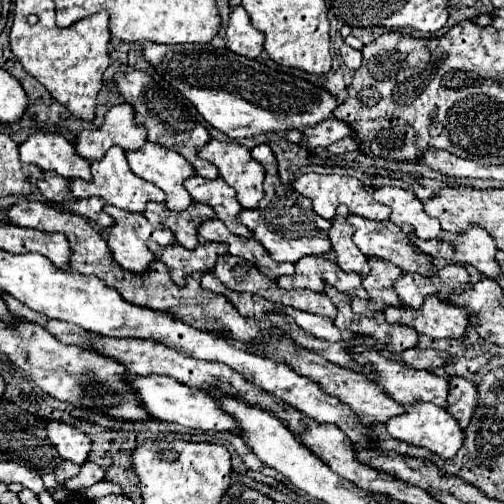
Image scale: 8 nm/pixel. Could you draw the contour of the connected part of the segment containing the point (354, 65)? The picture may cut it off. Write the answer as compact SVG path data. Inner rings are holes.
M346 43L340 47L340 55L344 59L344 63L350 67L350 69L358 69L360 67L360 61L362 61L362 51L356 51L352 47L348 47Z

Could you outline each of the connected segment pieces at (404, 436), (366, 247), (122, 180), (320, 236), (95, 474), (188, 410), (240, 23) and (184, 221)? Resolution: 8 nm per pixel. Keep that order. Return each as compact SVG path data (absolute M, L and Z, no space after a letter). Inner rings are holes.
M416 403L416 405L410 405L406 407L408 411L404 415L398 415L398 417L392 417L388 423L386 423L386 429L388 433L398 439L398 441L406 441L410 445L416 445L416 447L426 447L430 451L434 451L442 461L448 461L452 459L458 449L464 445L464 431L458 427L456 419L442 407L436 407L432 403Z
M350 215L348 219L354 227L356 227L356 233L354 233L354 243L356 247L366 255L366 257L378 257L378 259L386 259L386 261L392 261L394 265L398 265L402 271L412 271L412 273L422 273L422 277L430 277L434 275L436 267L432 263L432 257L418 251L418 247L412 243L412 237L410 233L404 229L404 227L398 227L390 221L370 221L370 219L364 219L364 217L358 217L358 215Z
M112 147L104 159L100 161L92 161L92 181L82 181L82 179L72 179L70 181L70 189L74 193L74 197L100 197L104 199L108 205L132 211L132 213L144 213L146 203L148 201L156 201L156 203L164 203L166 201L165 194L158 191L156 185L140 179L138 175L134 175L128 167L126 155L120 147Z
M258 145L252 149L252 157L264 165L266 187L270 185L272 191L268 187L268 197L258 209L242 209L238 215L238 221L254 233L254 239L258 239L266 247L270 257L276 261L296 263L298 259L302 259L306 255L326 255L328 251L332 251L332 243L326 235L326 231L330 229L330 221L326 221L324 217L314 213L308 197L304 197L304 195L296 193L294 189L284 187L280 183L278 163L276 163L272 149L268 145ZM272 219L274 219L274 223L272 223Z
M86 461L86 463L80 467L80 473L78 473L76 477L68 479L66 487L68 487L70 491L80 491L80 489L86 489L86 487L92 487L92 485L98 483L98 481L104 481L104 477L106 477L106 471L104 471L102 467L98 467L96 463Z
M132 375L132 377L128 377L128 383L140 395L142 405L160 421L178 423L178 425L198 429L198 431L222 431L222 433L240 435L240 427L238 427L236 419L232 415L228 415L226 411L222 411L222 407L218 407L218 401L214 397L210 397L206 391L186 387L186 385L178 383L176 379L160 377L160 375L148 375L148 377Z
M236 7L230 15L226 39L230 51L250 59L256 59L264 51L264 35L250 25L250 17L242 7Z
M192 203L186 211L182 213L174 213L174 211L166 211L160 207L160 213L164 215L162 223L166 227L172 229L176 241L186 247L186 249L194 249L198 247L200 239L198 239L198 225L206 219L214 219L214 209L210 205L204 203Z

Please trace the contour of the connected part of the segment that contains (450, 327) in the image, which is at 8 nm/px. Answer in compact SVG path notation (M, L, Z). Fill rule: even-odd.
M428 297L422 309L410 309L412 323L418 333L434 339L458 339L466 333L468 311L440 301L438 297Z

